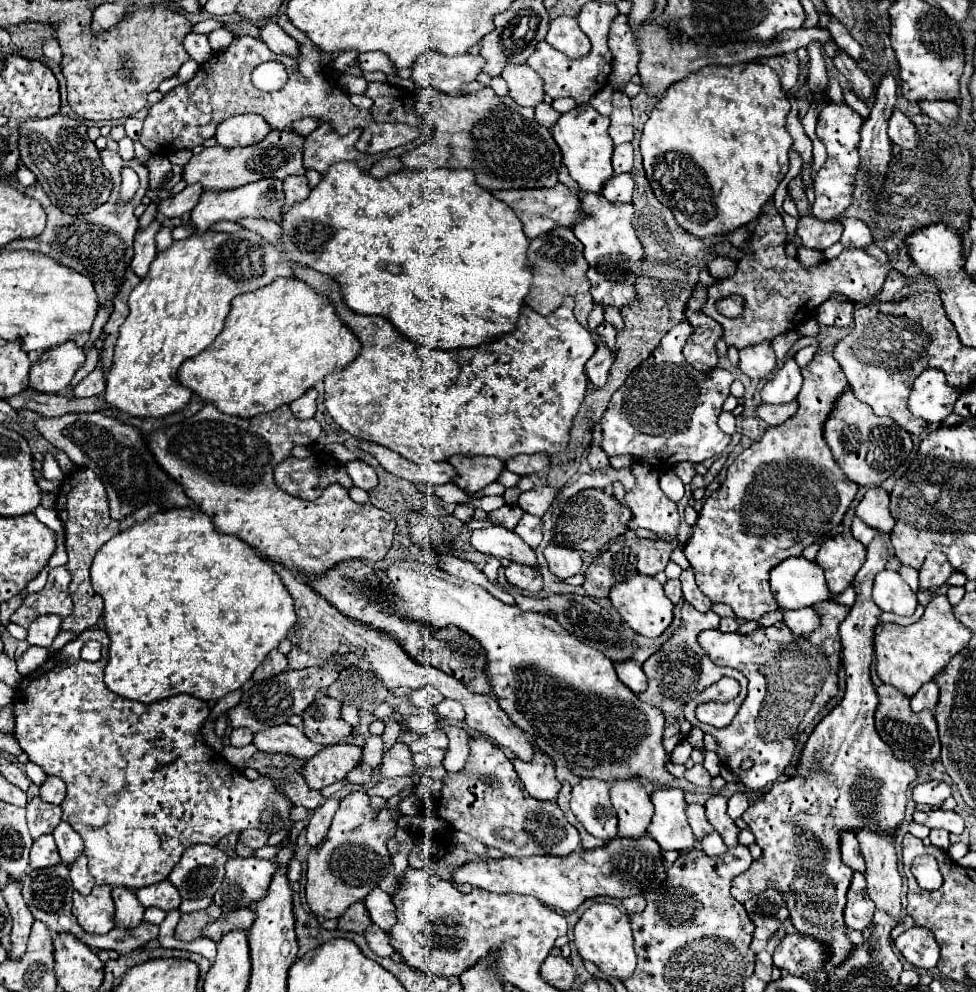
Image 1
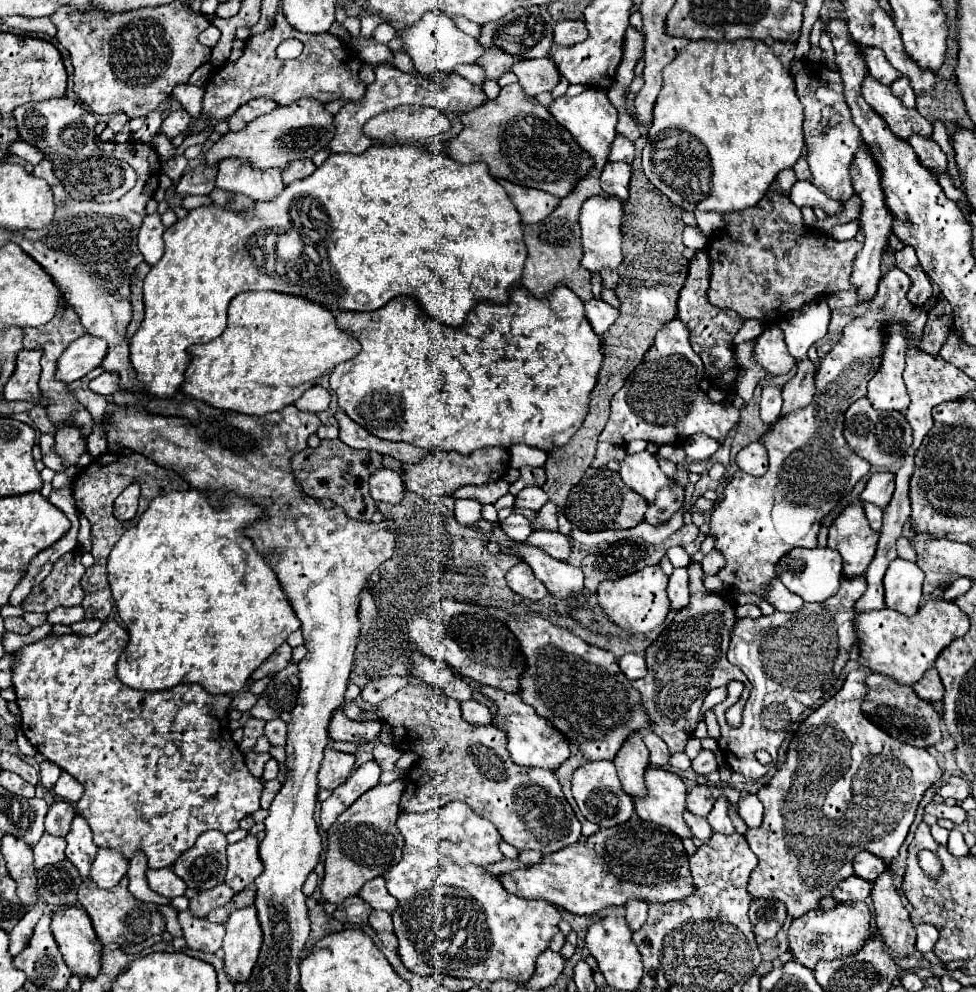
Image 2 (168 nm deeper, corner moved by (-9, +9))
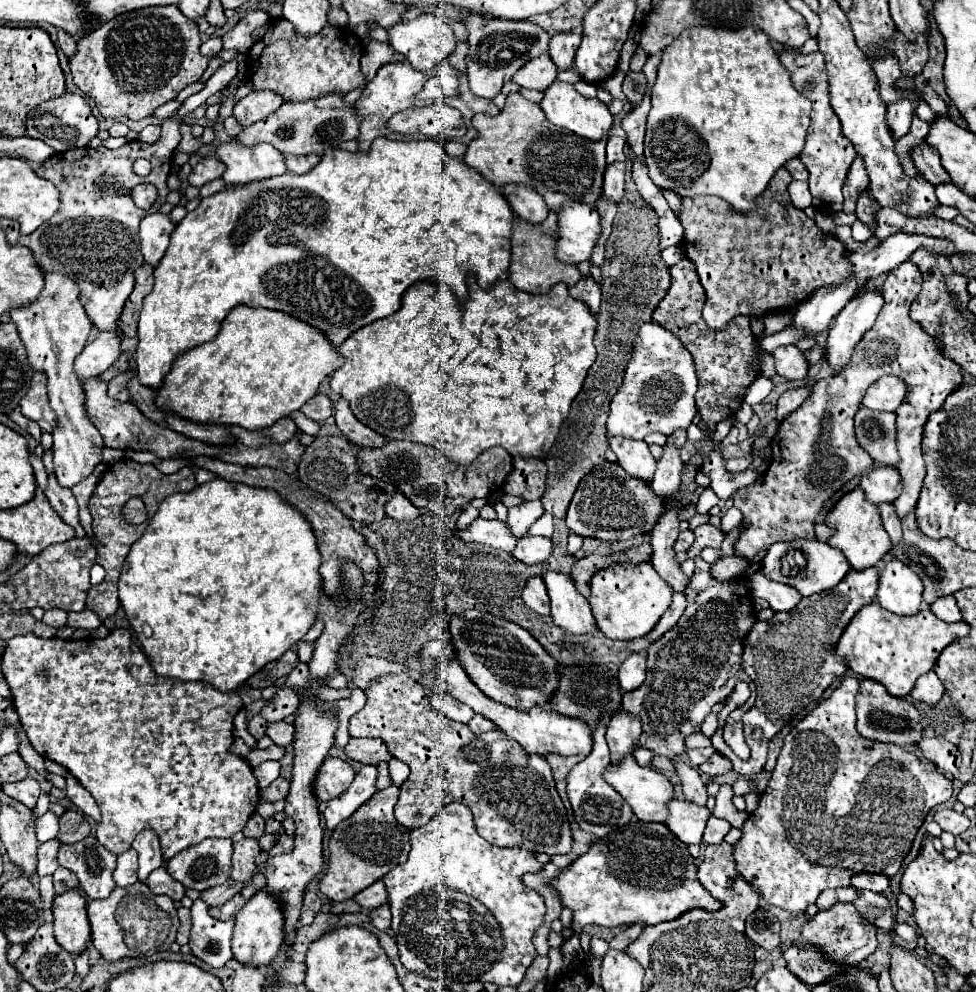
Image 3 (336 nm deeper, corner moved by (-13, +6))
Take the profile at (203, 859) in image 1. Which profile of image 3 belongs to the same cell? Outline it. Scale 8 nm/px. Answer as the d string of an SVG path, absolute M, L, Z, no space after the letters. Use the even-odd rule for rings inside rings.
M204 839L202 843L174 855L166 863L166 871L186 889L204 891L230 879L230 855L230 839Z

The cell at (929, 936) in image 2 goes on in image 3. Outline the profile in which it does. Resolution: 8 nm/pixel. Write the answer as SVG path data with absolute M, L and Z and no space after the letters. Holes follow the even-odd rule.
M894 921L894 935L898 937L898 939L902 939L906 945L910 945L910 943L914 943L916 941L916 929L912 929L912 925L906 925L906 923L896 923Z

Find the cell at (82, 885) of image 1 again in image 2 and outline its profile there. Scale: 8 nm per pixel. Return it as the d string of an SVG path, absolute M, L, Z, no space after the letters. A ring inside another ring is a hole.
M100 848L90 866L88 880L92 880L98 888L112 888L126 874L126 866L128 866L126 858L114 854L112 850Z

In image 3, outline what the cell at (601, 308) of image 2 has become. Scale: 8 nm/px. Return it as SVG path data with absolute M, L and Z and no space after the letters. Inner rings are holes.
M582 277L578 281L578 285L572 285L568 291L570 291L572 297L582 299L590 307L592 313L596 313L600 309L600 297L602 297L600 295L600 285L592 277Z

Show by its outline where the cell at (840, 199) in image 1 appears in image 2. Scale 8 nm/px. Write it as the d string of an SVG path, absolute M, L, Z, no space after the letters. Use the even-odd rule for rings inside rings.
M792 62L790 72L796 74L796 94L804 104L804 138L808 148L808 164L812 184L818 186L828 198L846 202L856 192L852 186L850 162L854 150L860 146L860 130L852 120L850 106L844 100L844 86L838 72L828 70L824 64Z

